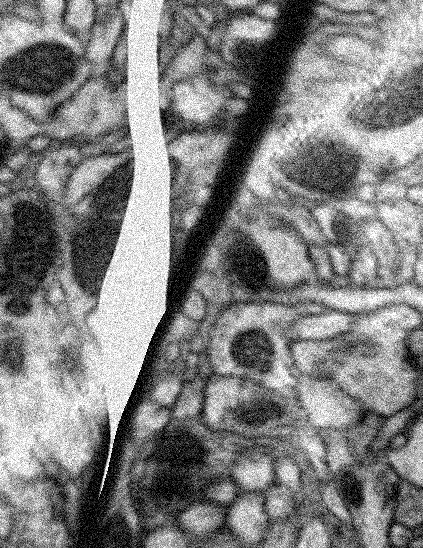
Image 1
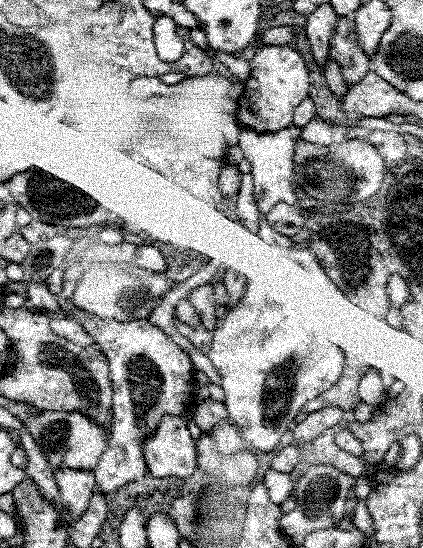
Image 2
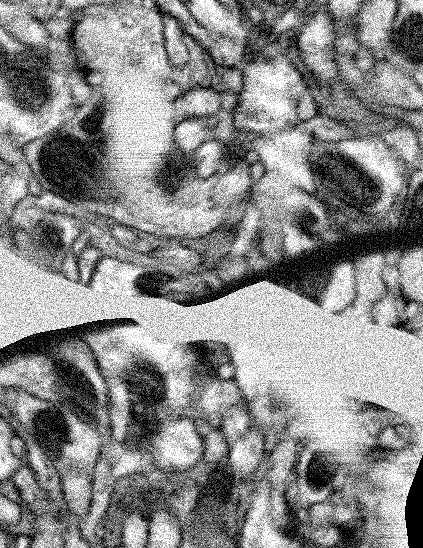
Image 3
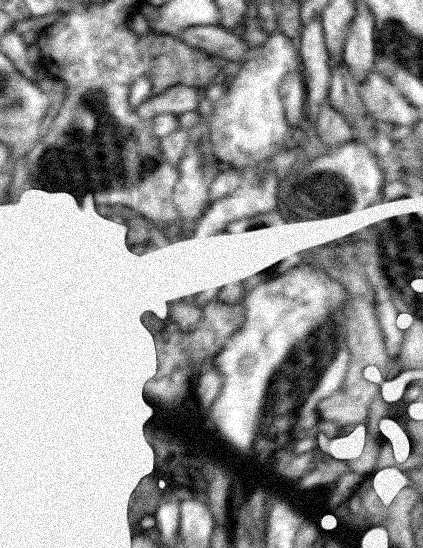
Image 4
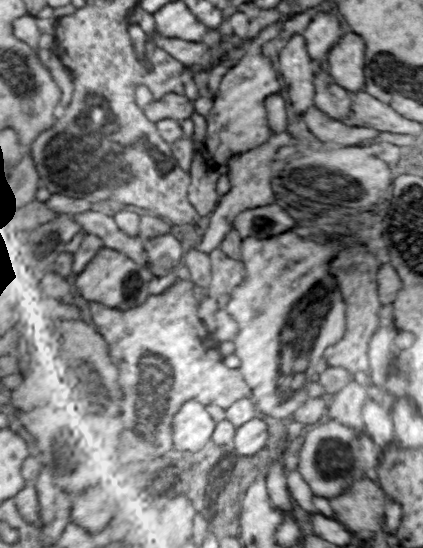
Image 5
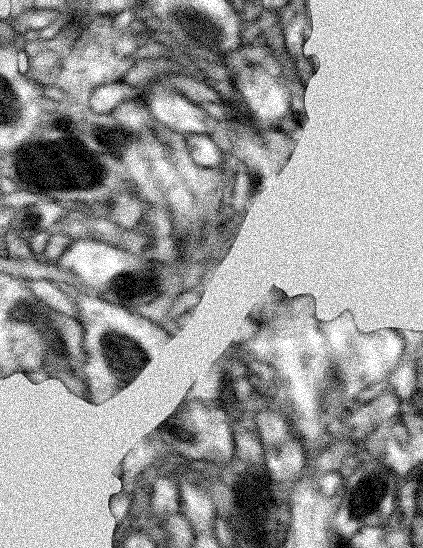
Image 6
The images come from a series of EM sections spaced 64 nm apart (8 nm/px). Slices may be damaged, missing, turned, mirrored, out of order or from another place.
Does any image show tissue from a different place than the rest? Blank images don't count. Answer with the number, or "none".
none

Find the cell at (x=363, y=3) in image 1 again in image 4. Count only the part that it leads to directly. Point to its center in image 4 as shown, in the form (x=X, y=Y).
(x=39, y=4)

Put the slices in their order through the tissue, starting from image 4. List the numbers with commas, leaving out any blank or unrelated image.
4, 5, 3, 2, 6, 1

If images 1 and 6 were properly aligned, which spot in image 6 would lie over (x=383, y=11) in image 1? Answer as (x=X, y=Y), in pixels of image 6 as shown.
(x=20, y=26)

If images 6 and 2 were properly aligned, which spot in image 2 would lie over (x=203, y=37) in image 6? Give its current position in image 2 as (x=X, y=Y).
(x=232, y=36)

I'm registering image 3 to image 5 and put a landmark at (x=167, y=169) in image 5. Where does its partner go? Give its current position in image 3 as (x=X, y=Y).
(x=179, y=190)

